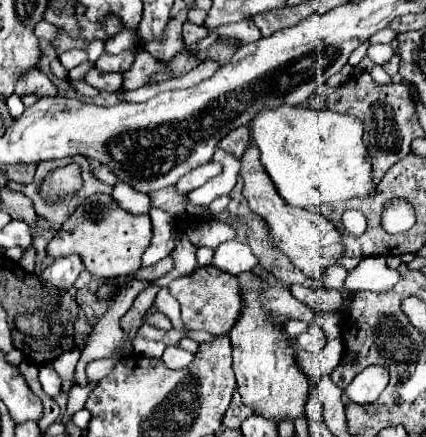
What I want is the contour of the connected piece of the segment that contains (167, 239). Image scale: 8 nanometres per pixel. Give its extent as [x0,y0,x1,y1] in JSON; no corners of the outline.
[143,207,175,265]

